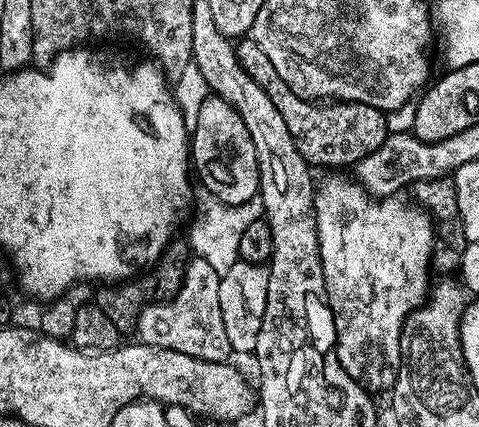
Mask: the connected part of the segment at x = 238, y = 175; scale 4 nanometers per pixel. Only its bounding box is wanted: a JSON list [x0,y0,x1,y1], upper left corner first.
[191,94,259,207]

